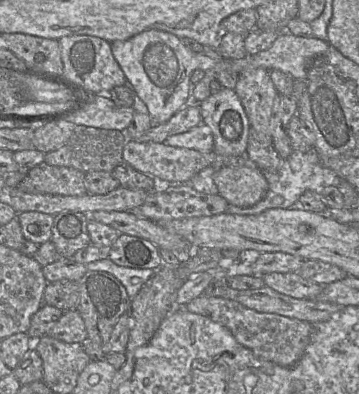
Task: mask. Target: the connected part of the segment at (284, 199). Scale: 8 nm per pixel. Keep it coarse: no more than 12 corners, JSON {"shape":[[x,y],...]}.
{"shape":[[293,150],[277,171],[261,170],[266,196],[225,212],[290,209],[304,192],[339,188],[342,179],[315,150]]}

